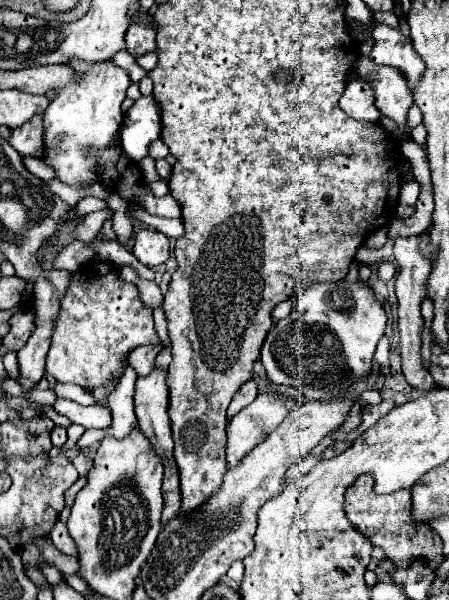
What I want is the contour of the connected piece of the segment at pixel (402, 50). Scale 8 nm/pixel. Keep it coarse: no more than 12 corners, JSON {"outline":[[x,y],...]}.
{"outline":[[377,23],[369,59],[415,87],[425,63],[411,37]]}

